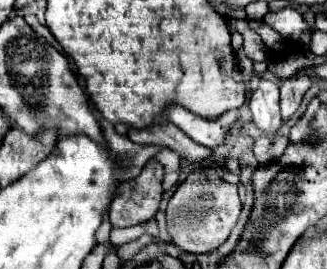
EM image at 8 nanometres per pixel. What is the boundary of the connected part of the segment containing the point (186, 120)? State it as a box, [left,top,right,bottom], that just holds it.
[163,103,239,149]

